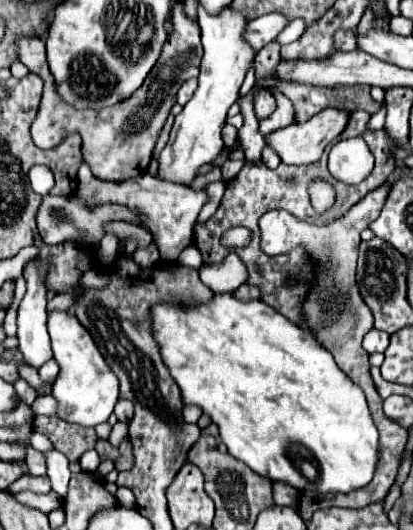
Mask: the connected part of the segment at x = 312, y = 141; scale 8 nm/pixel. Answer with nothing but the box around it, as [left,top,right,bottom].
[266,108,350,164]

